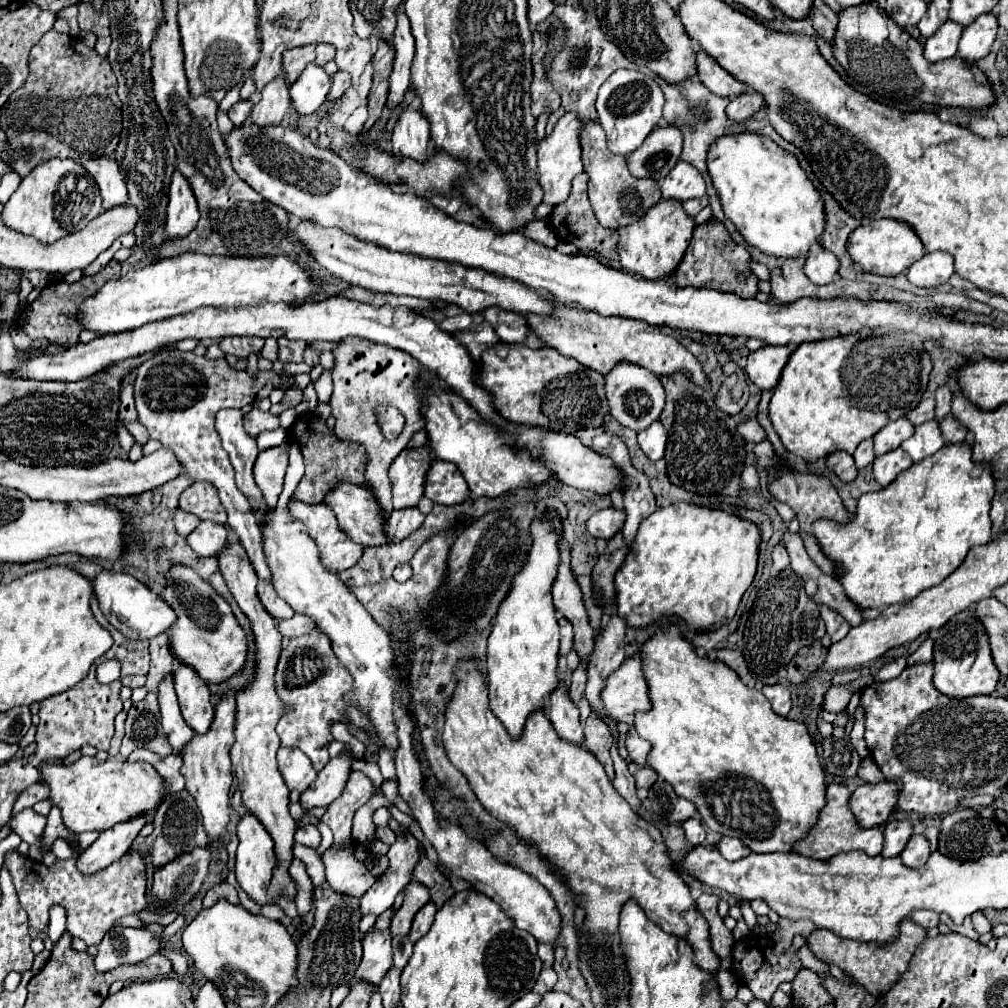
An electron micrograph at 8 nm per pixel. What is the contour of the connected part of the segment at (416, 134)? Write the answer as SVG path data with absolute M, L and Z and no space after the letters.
M406 107L400 113L392 131L392 153L400 157L426 161L428 139L430 139L430 125L424 113L420 109Z

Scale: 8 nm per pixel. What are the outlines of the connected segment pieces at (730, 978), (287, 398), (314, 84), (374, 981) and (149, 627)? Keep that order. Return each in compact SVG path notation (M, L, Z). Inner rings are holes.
M718 971L716 973L718 985L720 985L720 993L724 999L732 999L736 997L736 989L738 989L738 977L732 971Z
M290 387L290 389L286 389L286 393L284 393L284 401L272 405L269 411L273 415L279 416L286 409L296 407L300 401L302 401L302 391L300 391L298 387Z
M306 65L298 81L290 87L290 99L298 113L312 115L326 101L332 77L320 65Z
M372 933L364 941L364 957L360 967L356 969L356 979L366 981L374 987L378 987L378 981L388 973L392 965L392 945L390 945L390 933Z
M102 571L92 581L92 585L102 613L128 639L154 639L156 635L166 633L170 625L174 625L176 621L176 613L166 605L166 601L162 601L160 595L156 595L142 581L138 581L128 573Z

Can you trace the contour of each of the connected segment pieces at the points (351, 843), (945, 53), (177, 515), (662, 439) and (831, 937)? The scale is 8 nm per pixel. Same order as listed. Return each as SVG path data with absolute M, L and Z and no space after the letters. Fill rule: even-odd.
M352 771L344 793L332 801L332 805L326 807L326 813L322 815L322 821L334 833L332 849L350 849L352 853L356 851L358 843L352 839L352 819L356 809L366 805L374 795L374 783L362 771Z
M946 21L932 37L926 39L926 43L924 43L924 57L928 61L932 61L932 63L954 57L958 39L962 35L962 29L964 27L960 27L954 21Z
M176 509L174 511L174 523L176 523L176 531L182 537L186 537L190 531L194 531L194 527L200 523L200 519L190 515L190 513L186 513L186 511L182 511L182 509Z
M654 421L654 425L650 425L642 433L638 433L638 445L642 447L642 451L646 453L646 457L650 461L662 459L664 447L666 447L666 439L668 439L668 435L666 435L666 431L664 431L660 421Z
M902 921L900 925L900 935L890 941L884 943L882 947L878 943L858 943L858 941L850 941L850 939L842 939L834 933L830 933L828 929L816 929L810 933L806 945L810 947L810 951L816 955L816 959L820 959L826 965L836 965L840 967L844 973L848 973L854 981L858 981L862 987L866 987L866 991L874 997L884 995L896 981L898 977L908 969L908 961L916 949L918 943L922 943L922 939L926 937L926 929L912 923L912 921Z

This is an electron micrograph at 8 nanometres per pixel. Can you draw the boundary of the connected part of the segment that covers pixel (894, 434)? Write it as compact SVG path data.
M900 417L900 419L892 421L890 425L886 425L884 429L880 429L874 435L874 453L876 453L876 457L898 449L902 441L912 437L912 433L914 433L914 427L910 425L910 421L906 417Z

